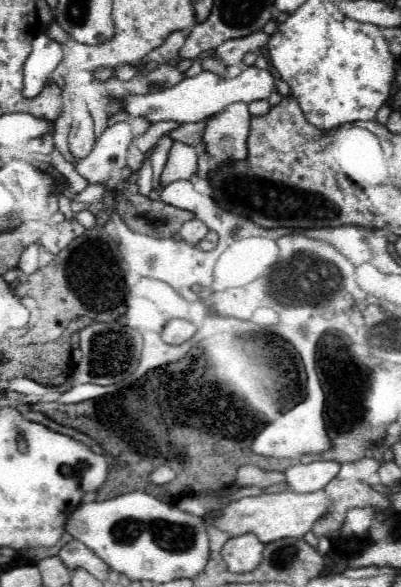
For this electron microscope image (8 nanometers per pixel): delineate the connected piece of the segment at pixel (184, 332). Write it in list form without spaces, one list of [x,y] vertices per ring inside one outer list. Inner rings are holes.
[[[173,319],[163,329],[163,341],[169,345],[181,345],[197,333],[197,327],[185,319]]]

